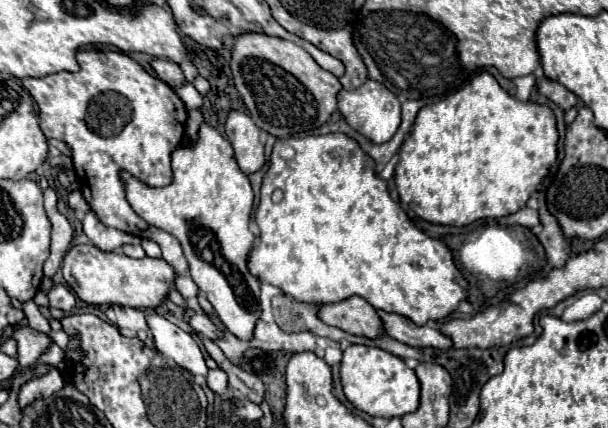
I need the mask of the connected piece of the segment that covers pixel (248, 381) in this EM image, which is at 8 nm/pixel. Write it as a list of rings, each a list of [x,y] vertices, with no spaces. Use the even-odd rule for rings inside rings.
[[[202,337],[202,343],[204,343],[206,351],[210,353],[210,357],[218,363],[218,367],[220,367],[222,371],[226,371],[226,375],[228,375],[228,385],[232,387],[234,393],[244,395],[244,397],[248,397],[248,399],[254,401],[254,403],[260,403],[260,401],[264,399],[264,385],[262,385],[262,381],[260,381],[256,375],[246,373],[242,367],[238,367],[238,365],[234,365],[232,361],[228,361],[228,359],[224,357],[222,349],[220,349],[214,341]]]

